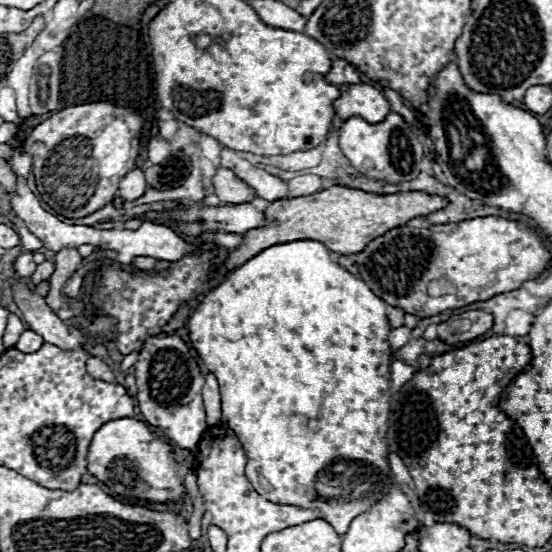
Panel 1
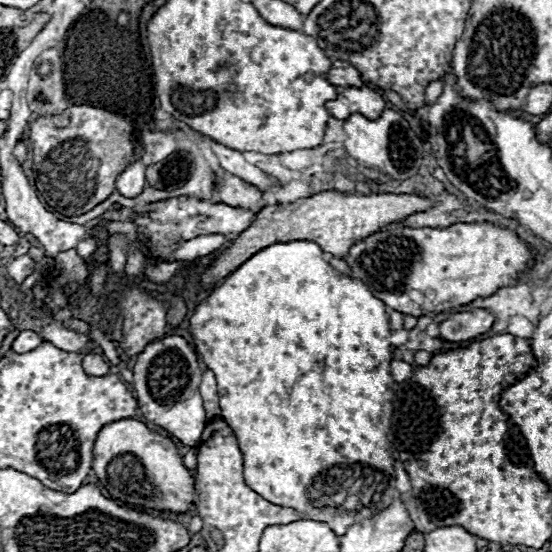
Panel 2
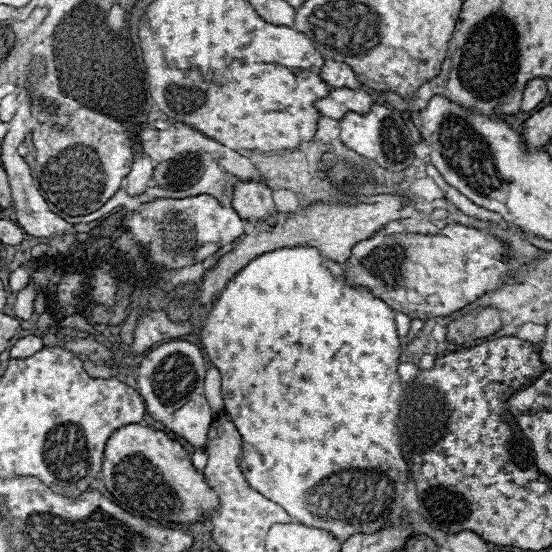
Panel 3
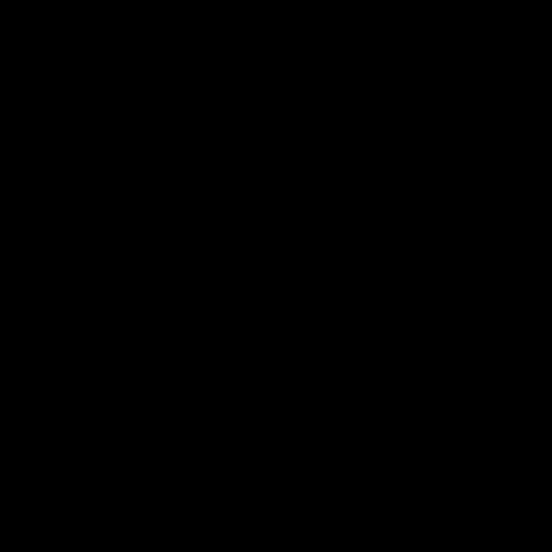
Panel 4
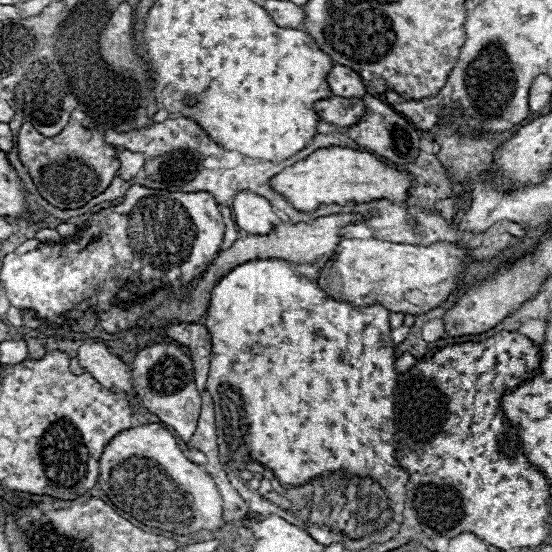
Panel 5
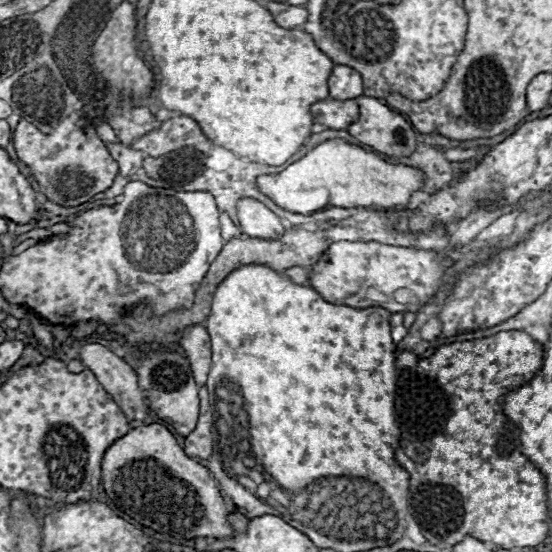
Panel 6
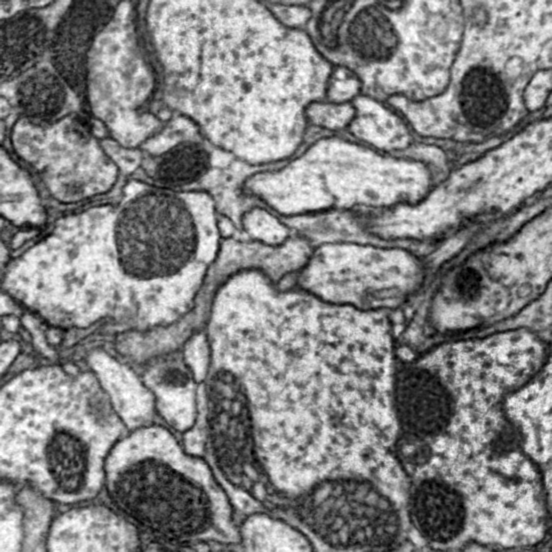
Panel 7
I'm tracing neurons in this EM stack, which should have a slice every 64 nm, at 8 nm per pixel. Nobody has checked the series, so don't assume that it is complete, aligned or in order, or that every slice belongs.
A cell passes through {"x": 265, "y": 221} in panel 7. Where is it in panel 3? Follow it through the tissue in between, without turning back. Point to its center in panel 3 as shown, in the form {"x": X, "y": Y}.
{"x": 253, "y": 200}

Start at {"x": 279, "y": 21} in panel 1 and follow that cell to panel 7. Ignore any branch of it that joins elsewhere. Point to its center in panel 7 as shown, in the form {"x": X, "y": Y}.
{"x": 293, "y": 17}

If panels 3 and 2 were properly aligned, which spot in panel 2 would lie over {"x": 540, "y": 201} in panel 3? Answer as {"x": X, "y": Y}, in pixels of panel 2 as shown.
{"x": 547, "y": 203}

